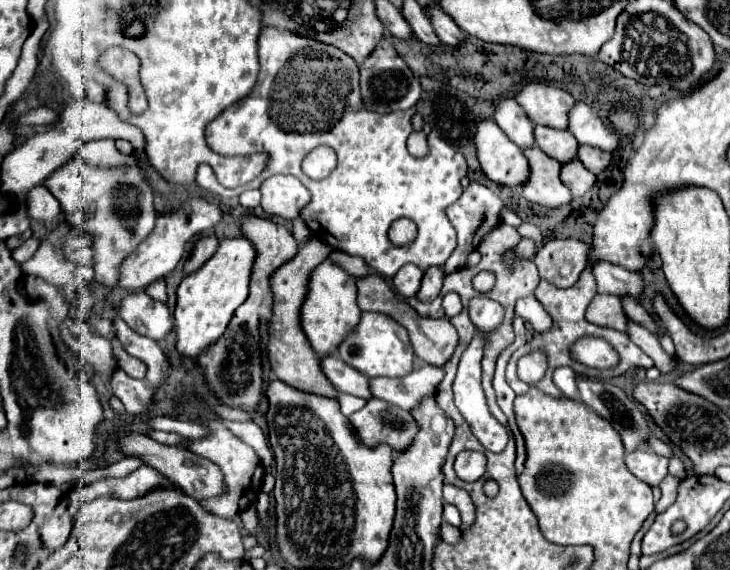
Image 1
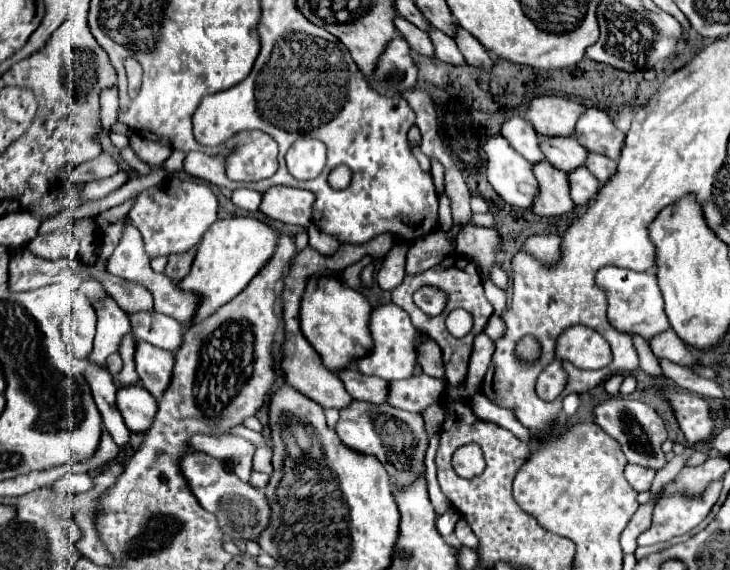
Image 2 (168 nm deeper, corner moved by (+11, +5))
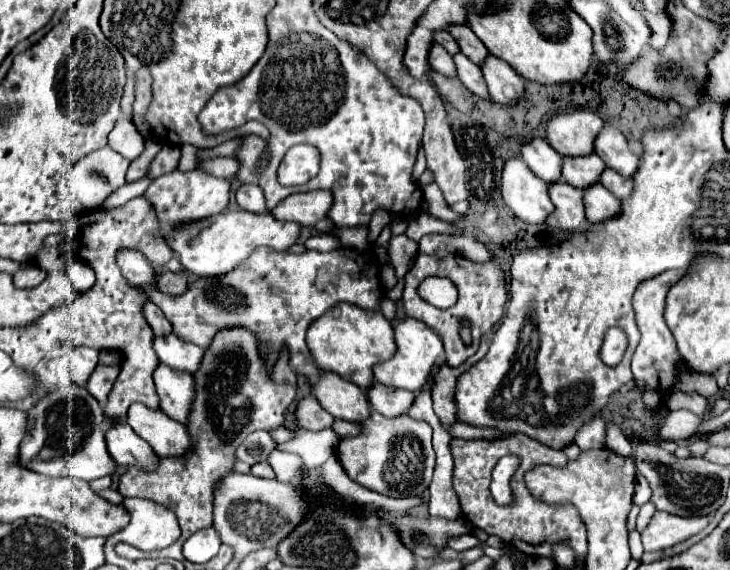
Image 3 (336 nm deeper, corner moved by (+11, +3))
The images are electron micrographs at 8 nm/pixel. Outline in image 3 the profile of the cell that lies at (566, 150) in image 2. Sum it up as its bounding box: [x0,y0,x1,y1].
[563,153,605,189]

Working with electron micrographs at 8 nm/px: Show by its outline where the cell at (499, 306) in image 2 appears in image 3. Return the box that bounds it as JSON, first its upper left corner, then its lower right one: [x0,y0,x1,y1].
[431,339,488,425]

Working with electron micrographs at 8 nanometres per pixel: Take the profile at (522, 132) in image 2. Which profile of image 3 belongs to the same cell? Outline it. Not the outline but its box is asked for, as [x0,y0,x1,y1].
[521,139,563,185]

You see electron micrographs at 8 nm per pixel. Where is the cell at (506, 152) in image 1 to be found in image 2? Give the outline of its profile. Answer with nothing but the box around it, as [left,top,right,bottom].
[483,135,537,209]

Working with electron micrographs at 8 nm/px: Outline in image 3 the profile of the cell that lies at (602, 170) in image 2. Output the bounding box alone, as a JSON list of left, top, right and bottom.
[601,169,633,199]

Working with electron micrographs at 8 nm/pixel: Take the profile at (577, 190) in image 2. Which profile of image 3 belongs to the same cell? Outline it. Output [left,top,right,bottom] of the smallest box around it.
[583,183,621,225]

